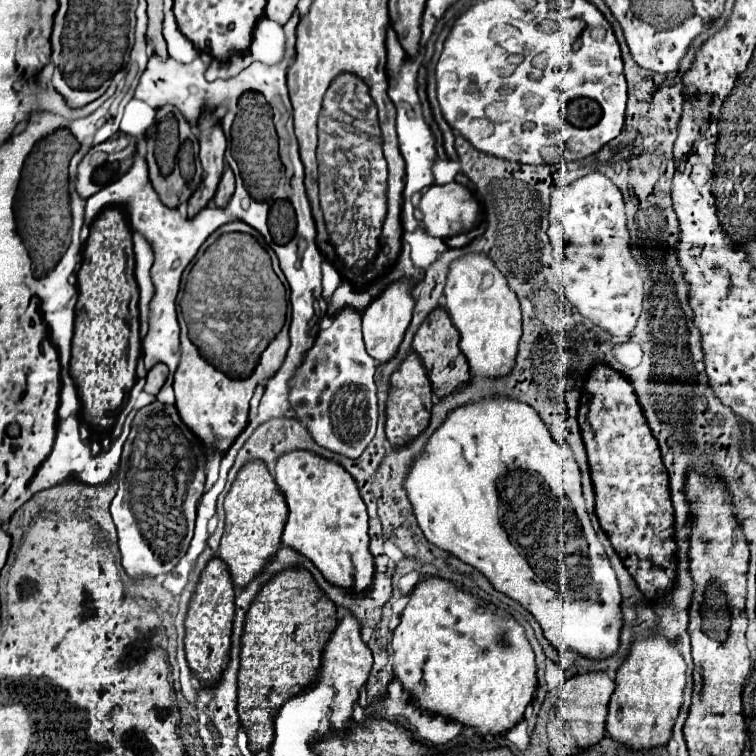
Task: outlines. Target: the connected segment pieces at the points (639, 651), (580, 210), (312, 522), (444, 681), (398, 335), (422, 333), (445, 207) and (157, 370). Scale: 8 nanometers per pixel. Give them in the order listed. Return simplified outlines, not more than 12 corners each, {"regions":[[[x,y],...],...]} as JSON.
{"regions":[[[635,640],[617,670],[609,738],[667,744],[683,706],[683,656]],[[591,172],[551,194],[565,298],[611,336],[641,314],[623,196]],[[277,460],[283,546],[329,584],[369,592],[375,560],[351,474]],[[429,578],[391,644],[419,710],[511,730],[537,690],[523,626]],[[409,282],[391,284],[365,312],[369,356],[389,362],[415,306]],[[443,308],[421,324],[413,350],[437,398],[469,384],[459,334]],[[457,182],[433,184],[419,210],[429,236],[469,232],[479,202]],[[157,364],[147,374],[145,392],[157,396],[167,380],[169,368]]]}

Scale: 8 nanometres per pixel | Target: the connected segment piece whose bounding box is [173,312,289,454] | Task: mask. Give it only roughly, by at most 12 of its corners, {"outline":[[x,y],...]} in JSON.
{"outline":[[181,324],[173,382],[179,416],[205,454],[225,454],[249,422],[249,402],[275,376],[289,326],[249,378],[201,358]]}

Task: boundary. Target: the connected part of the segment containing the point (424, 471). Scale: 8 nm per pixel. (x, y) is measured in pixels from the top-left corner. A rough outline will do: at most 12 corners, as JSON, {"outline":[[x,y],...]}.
{"outline":[[509,398],[405,480],[431,544],[589,660],[623,598],[571,450]]}

